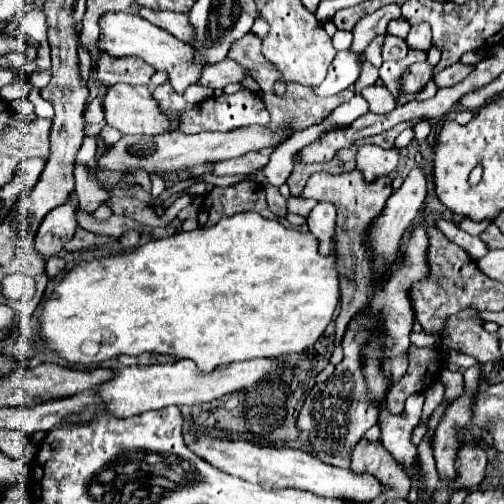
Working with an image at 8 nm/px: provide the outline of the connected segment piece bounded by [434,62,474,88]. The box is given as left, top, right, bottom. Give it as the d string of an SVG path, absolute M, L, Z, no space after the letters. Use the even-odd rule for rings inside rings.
M452 64L444 70L440 70L440 74L434 76L434 82L438 88L444 88L444 86L454 86L458 82L462 82L470 72L472 72L474 66L466 66L466 64Z

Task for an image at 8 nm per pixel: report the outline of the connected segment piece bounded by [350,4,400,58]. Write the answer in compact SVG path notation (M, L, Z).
M388 4L382 6L380 10L376 10L370 16L364 16L354 28L354 40L350 50L356 50L356 54L360 54L360 58L364 58L364 48L378 36L378 34L386 34L386 26L390 20L400 18L400 6L398 4Z

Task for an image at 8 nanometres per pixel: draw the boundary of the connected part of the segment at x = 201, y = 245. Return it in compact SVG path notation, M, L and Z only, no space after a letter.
M242 212L234 214L230 218L222 218L218 224L210 228L196 228L192 232L178 232L168 238L160 240L150 240L130 252L120 252L120 254L110 254L102 258L94 258L88 262L80 262L76 268L68 270L62 280L56 284L52 294L42 306L42 312L38 316L38 330L36 330L36 342L30 340L32 348L40 348L42 352L56 352L60 358L74 364L98 364L106 362L110 358L128 354L128 356L138 356L144 352L152 354L168 354L178 360L190 358L198 364L202 372L212 372L214 368L230 362L240 362L240 360L252 360L252 358L276 358L276 356L286 356L294 352L302 352L308 346L312 346L322 334L324 328L330 324L332 314L338 306L340 298L340 278L336 272L336 256L322 256L318 252L318 240L310 232L298 232L284 228L276 220L266 220L260 218L256 212Z

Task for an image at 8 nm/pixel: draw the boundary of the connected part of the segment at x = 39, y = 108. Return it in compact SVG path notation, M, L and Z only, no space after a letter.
M35 87L30 92L29 100L34 105L34 112L38 117L53 120L54 109L52 105L41 97L40 91Z

